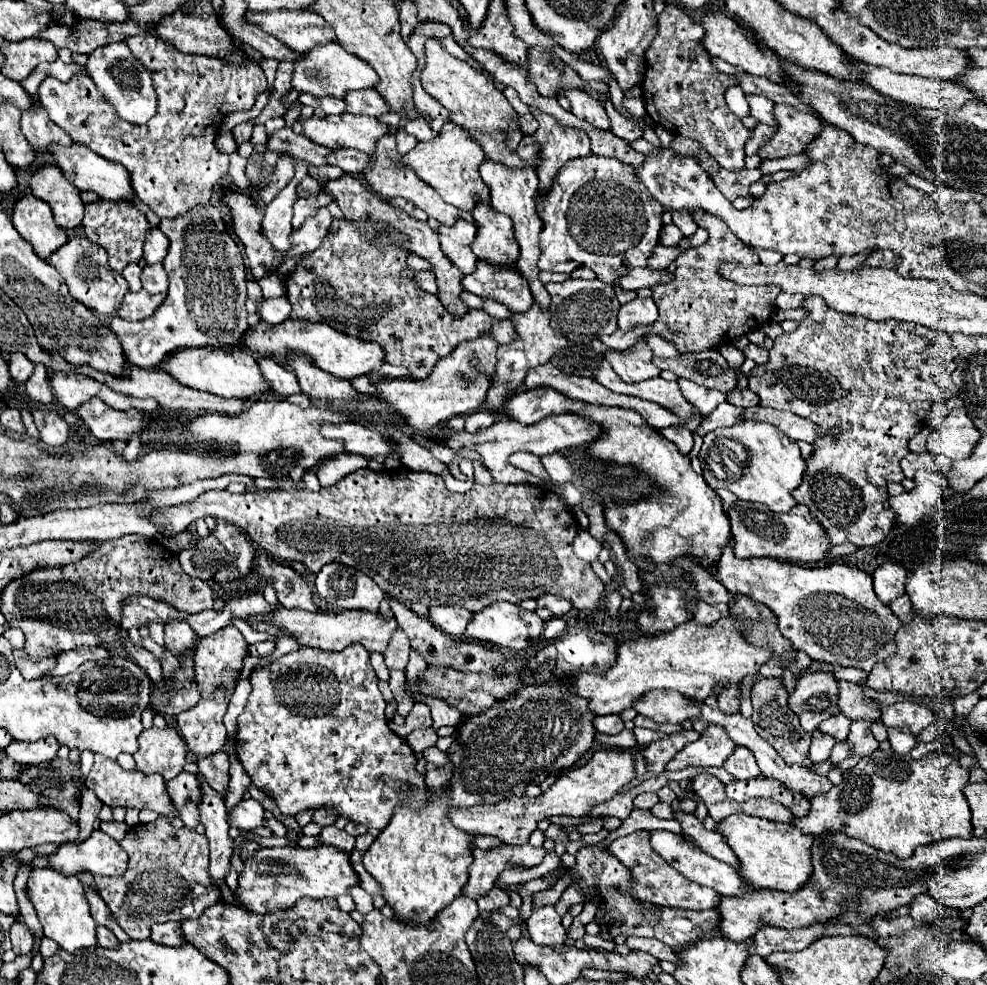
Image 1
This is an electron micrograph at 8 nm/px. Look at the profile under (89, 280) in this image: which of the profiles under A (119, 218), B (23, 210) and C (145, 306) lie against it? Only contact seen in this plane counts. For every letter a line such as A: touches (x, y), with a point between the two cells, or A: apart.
A: touches (105, 251)
B: touches (60, 246)
C: touches (120, 301)

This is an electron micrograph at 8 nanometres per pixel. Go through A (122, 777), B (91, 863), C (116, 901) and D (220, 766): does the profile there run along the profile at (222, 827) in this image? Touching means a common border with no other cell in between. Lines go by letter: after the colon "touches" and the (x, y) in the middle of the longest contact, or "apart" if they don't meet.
A: apart
B: apart
C: touches (209, 859)
D: touches (210, 786)

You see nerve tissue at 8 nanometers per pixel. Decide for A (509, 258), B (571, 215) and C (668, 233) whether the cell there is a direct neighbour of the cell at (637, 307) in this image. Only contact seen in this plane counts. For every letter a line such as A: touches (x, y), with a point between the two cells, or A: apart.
A: apart
B: touches (630, 301)
C: apart

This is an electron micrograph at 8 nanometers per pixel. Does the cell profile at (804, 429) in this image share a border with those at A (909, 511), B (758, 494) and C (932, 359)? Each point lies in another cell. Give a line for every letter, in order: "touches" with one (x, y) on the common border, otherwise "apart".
A: apart
B: touches (773, 427)
C: touches (811, 421)

